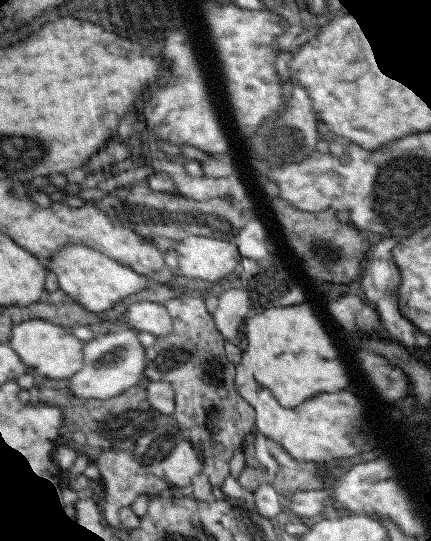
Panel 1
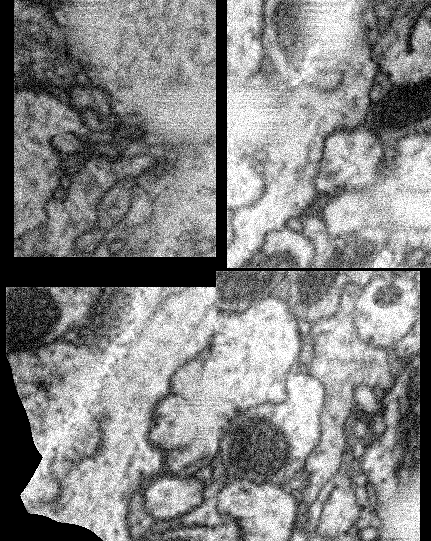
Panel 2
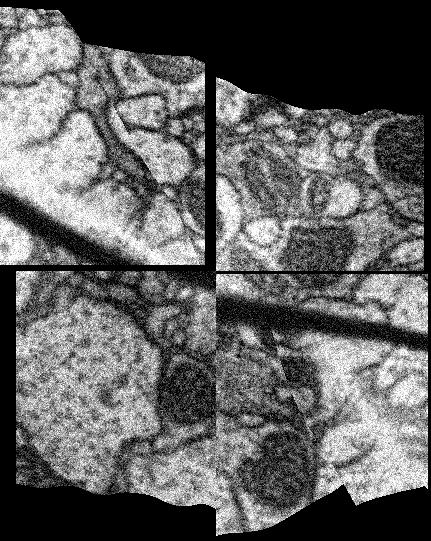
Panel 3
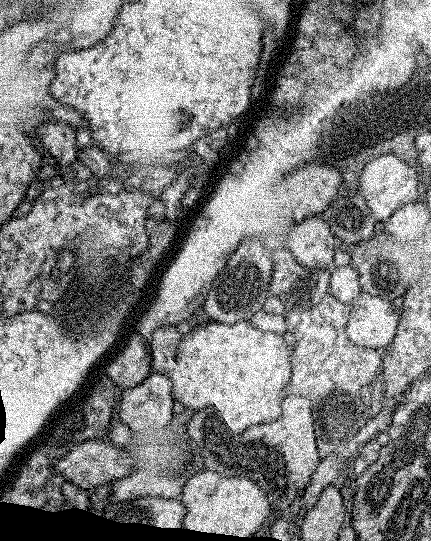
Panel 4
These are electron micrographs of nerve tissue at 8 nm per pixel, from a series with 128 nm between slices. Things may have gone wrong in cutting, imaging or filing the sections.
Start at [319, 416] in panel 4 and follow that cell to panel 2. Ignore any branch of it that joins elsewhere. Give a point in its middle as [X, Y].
[340, 360]

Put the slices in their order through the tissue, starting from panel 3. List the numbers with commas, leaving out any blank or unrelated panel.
3, 1, 2, 4

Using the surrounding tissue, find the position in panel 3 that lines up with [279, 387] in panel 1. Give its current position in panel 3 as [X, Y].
[368, 314]

